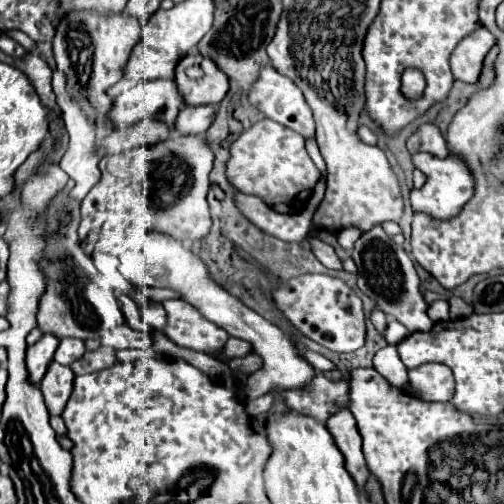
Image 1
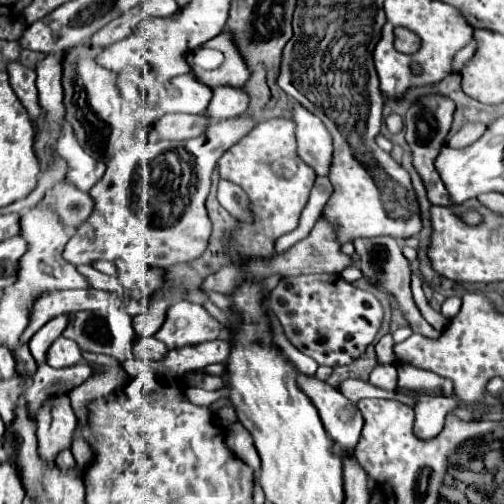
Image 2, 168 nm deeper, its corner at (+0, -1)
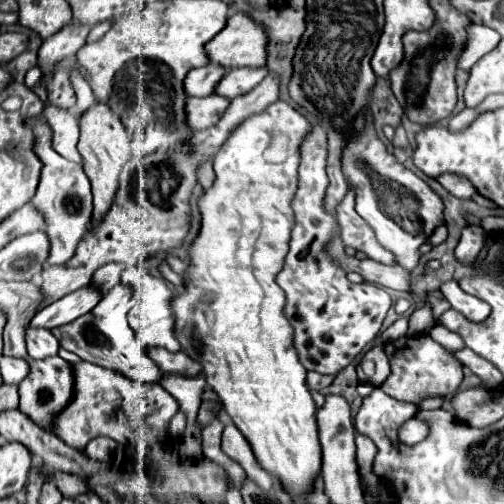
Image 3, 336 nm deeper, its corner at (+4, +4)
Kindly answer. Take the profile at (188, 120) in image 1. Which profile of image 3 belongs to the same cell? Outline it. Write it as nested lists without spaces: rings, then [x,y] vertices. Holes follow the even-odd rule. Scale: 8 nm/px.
[[[265,66],[263,68],[235,68],[235,70],[227,70],[223,80],[217,84],[215,94],[233,100],[235,96],[247,94],[265,76],[267,76],[267,68]]]

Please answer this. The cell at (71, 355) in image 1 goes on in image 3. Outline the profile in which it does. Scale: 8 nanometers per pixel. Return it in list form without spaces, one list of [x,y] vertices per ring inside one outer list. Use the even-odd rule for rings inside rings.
[[[27,328],[27,352],[35,360],[43,360],[59,354],[59,340],[45,328]]]

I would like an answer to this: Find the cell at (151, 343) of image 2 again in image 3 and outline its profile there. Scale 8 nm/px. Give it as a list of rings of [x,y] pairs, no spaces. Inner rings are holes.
[[[149,348],[149,356],[151,360],[155,360],[155,364],[159,366],[161,372],[181,372],[181,374],[197,374],[201,372],[199,364],[195,364],[195,360],[191,360],[185,352],[167,352],[163,348]]]

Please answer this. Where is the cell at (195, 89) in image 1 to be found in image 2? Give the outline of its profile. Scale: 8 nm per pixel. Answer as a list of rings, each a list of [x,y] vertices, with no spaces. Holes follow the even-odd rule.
[[[221,33],[219,37],[211,39],[205,43],[205,47],[213,47],[219,49],[225,57],[223,65],[213,69],[213,71],[205,71],[197,65],[193,65],[193,73],[205,83],[205,85],[245,85],[247,79],[251,77],[251,71],[243,59],[243,55],[239,53],[237,45],[233,43],[233,35],[231,33]]]

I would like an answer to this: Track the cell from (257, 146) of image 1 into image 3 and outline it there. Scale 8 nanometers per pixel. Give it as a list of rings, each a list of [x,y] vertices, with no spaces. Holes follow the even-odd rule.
[[[283,100],[273,102],[267,112],[247,118],[233,130],[213,160],[217,180],[199,200],[201,232],[189,250],[191,266],[185,276],[185,294],[173,298],[175,336],[181,342],[181,350],[199,360],[207,384],[215,390],[223,410],[251,444],[257,462],[273,480],[281,482],[289,496],[307,496],[323,464],[315,420],[317,406],[305,384],[307,370],[301,366],[291,340],[293,328],[283,314],[285,292],[275,282],[275,276],[285,264],[289,236],[295,226],[291,200],[295,198],[299,180],[299,146],[307,130],[307,118]]]

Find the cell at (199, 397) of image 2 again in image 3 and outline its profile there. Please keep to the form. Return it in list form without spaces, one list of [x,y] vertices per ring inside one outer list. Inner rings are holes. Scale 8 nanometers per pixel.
[[[91,362],[71,364],[71,368],[73,368],[73,376],[75,376],[73,400],[71,400],[71,404],[67,404],[67,408],[63,408],[63,412],[59,412],[55,416],[55,420],[49,428],[49,432],[55,434],[57,438],[61,438],[65,444],[81,450],[87,446],[87,442],[91,438],[109,436],[122,445],[126,452],[128,450],[134,461],[144,461],[149,451],[148,443],[156,443],[161,438],[169,436],[169,420],[179,410],[179,402],[167,390],[163,390],[158,383],[139,384],[131,381],[127,376],[111,370],[111,368],[103,368],[103,366],[91,364]]]

